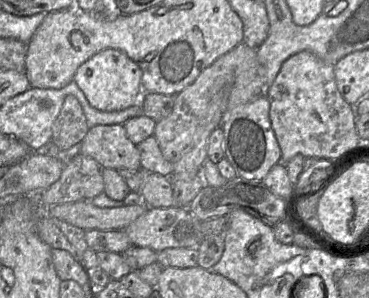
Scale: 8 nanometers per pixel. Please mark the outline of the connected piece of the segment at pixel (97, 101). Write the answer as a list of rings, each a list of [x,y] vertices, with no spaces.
[[[106,48],[81,64],[73,81],[83,91],[89,103],[101,111],[118,111],[139,102],[142,94],[142,70],[129,56],[116,48]]]

